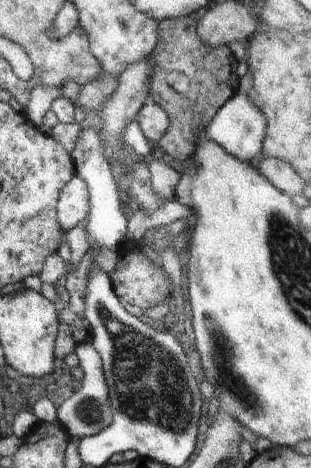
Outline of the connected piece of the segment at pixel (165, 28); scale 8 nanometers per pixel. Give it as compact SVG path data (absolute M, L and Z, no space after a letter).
M186 17L160 20L158 41L150 54L154 69L150 74L149 99L160 104L168 114L170 125L158 142L176 166L193 152L198 132L214 114L238 92L238 65L229 45L208 47L198 37L198 22Z

